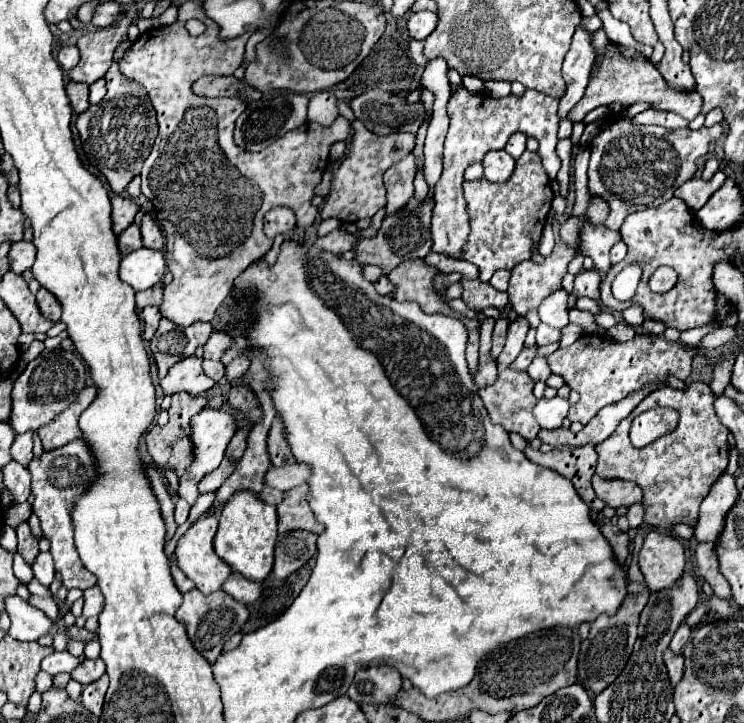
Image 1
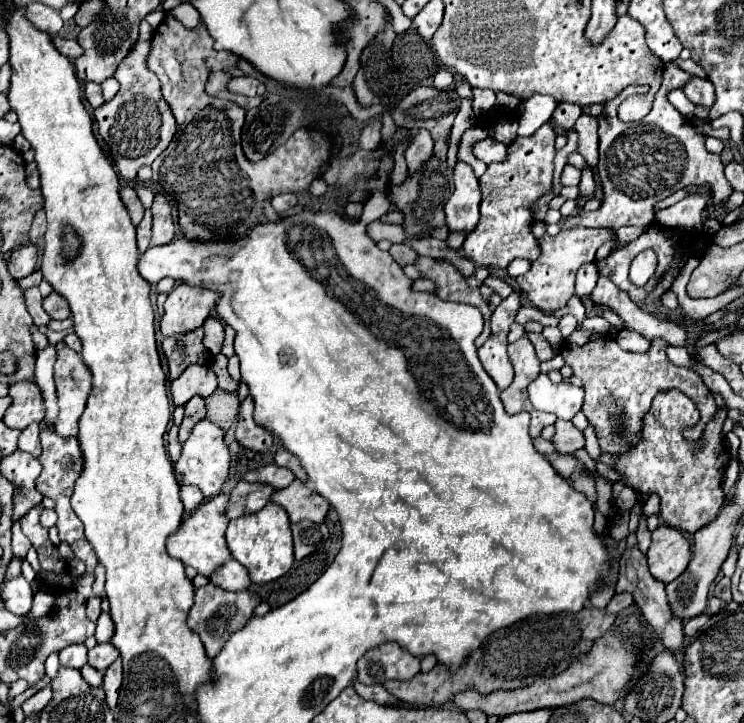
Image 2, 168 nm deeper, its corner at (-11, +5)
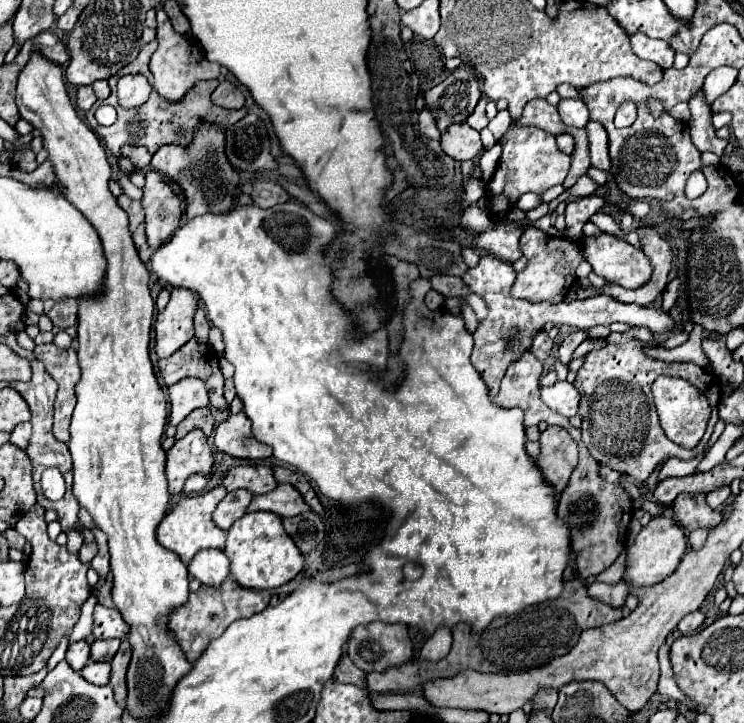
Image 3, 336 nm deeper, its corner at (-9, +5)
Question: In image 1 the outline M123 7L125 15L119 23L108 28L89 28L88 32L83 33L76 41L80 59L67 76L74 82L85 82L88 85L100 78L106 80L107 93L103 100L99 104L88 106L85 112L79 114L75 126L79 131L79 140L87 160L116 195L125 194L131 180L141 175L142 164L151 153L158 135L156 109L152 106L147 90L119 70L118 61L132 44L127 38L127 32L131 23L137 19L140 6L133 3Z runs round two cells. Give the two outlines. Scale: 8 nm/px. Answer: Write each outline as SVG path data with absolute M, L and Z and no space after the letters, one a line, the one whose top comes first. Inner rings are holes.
M133 3L123 7L125 15L119 23L108 28L89 28L88 32L83 33L76 41L80 59L67 78L74 82L85 82L88 85L104 78L114 62L117 47L127 41L127 32L131 23L137 19L140 6Z
M127 39L117 47L114 62L104 76L107 93L103 100L99 104L88 106L85 112L77 116L75 122L87 160L116 195L125 194L131 180L141 175L142 164L151 153L158 135L156 109L152 106L147 90L119 70L118 61L131 44Z

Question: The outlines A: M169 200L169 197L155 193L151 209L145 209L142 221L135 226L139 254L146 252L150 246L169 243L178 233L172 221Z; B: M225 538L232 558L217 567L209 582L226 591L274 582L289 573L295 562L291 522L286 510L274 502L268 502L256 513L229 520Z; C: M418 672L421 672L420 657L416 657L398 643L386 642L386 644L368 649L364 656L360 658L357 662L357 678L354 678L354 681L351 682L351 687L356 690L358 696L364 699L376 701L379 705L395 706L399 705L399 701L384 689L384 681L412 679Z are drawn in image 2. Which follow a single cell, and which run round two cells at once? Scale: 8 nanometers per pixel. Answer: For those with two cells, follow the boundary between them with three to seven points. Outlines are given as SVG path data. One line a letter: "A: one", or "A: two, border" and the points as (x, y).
A: two, border (151, 209), (152, 223), (149, 241), (151, 245)
B: two, border (232, 558), (235, 558), (244, 567), (252, 586)
C: two, border (356, 678), (366, 684), (382, 684)

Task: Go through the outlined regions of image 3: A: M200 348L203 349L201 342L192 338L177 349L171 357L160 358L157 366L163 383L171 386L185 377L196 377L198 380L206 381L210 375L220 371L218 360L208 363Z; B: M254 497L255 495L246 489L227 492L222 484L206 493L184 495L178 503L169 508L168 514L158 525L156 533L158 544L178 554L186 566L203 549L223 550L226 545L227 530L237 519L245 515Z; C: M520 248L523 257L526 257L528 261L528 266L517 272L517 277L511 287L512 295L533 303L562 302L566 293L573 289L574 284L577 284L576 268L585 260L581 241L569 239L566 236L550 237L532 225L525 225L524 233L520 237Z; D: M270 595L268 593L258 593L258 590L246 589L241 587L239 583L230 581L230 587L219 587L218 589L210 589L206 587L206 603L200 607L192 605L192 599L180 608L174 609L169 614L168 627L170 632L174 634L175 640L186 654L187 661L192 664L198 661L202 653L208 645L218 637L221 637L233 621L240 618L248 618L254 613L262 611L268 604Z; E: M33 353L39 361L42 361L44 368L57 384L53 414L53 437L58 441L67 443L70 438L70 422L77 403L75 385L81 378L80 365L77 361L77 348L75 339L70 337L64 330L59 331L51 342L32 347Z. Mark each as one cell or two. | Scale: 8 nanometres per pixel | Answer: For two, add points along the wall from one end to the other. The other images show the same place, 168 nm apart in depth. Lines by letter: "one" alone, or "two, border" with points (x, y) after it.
A: one
B: two, border (227, 492), (211, 513), (213, 521), (226, 531)
C: one
D: one
E: two, border (50, 342), (53, 342), (59, 348), (75, 346)

